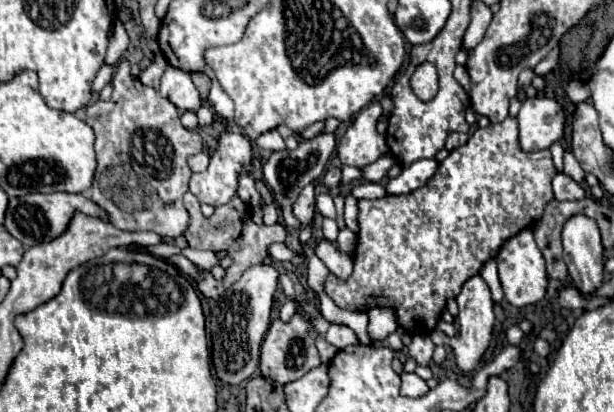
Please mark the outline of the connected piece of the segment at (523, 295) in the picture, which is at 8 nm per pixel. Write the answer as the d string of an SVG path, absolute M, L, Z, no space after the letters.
M523 229L515 237L511 237L503 249L497 255L497 267L499 267L499 279L503 285L505 299L515 307L525 307L531 303L537 303L543 299L547 291L547 271L545 271L545 259L533 239L531 229Z

